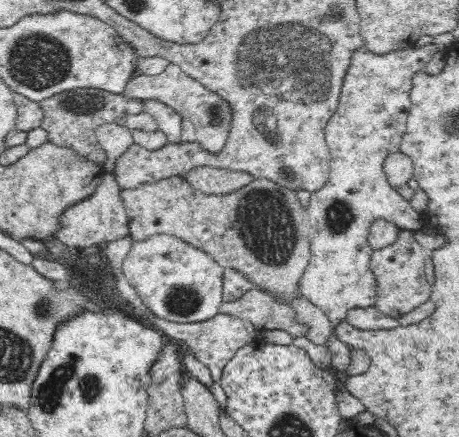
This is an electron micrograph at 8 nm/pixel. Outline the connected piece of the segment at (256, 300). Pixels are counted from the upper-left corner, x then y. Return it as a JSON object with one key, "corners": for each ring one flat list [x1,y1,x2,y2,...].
{"corners":[[250,289,240,299,222,302,218,313,228,314,253,323,263,329,282,329,292,338,306,336,308,326,294,320,294,308,284,301,278,302,268,292]]}

